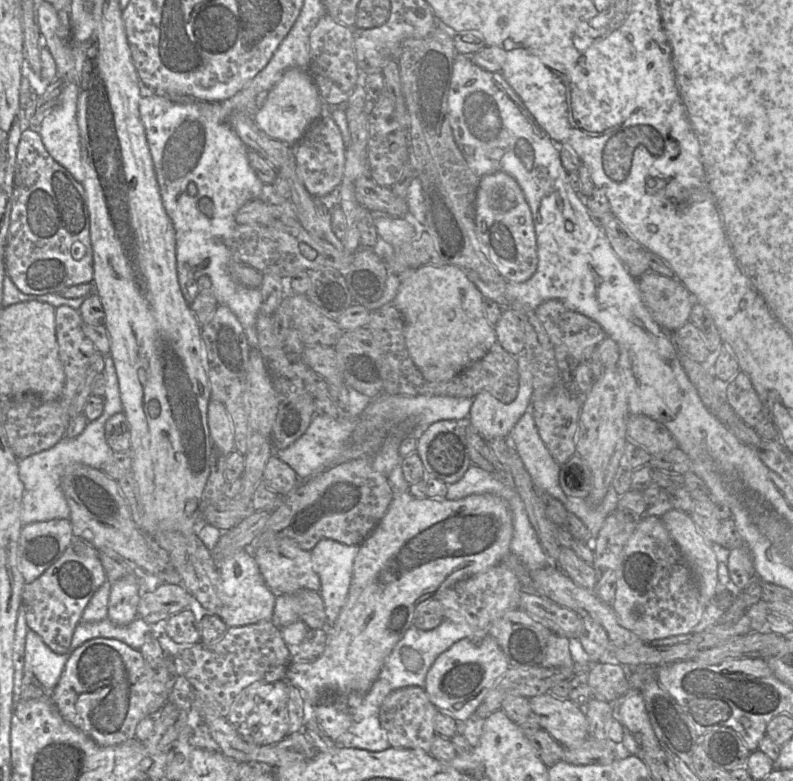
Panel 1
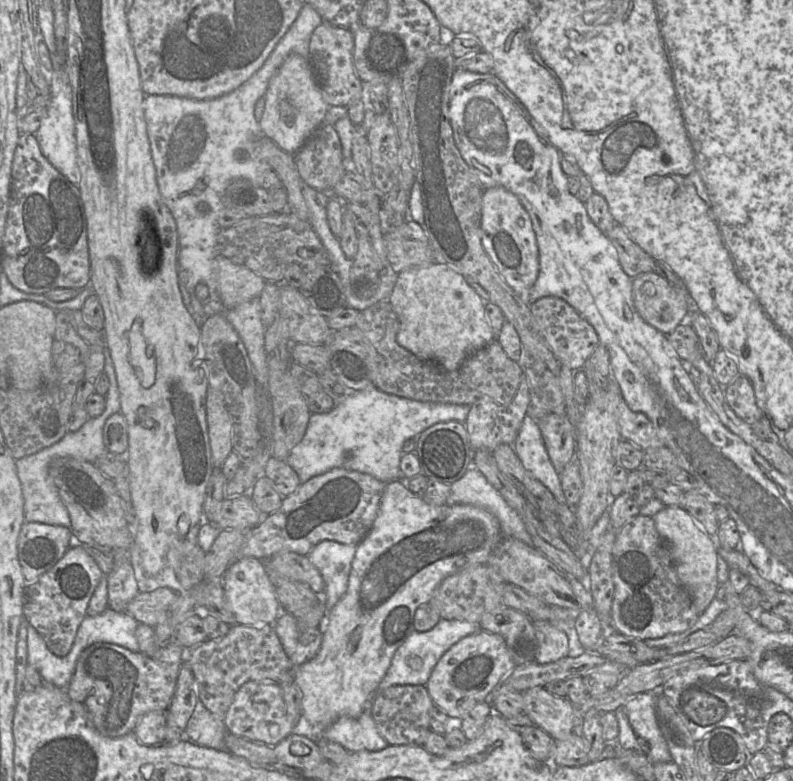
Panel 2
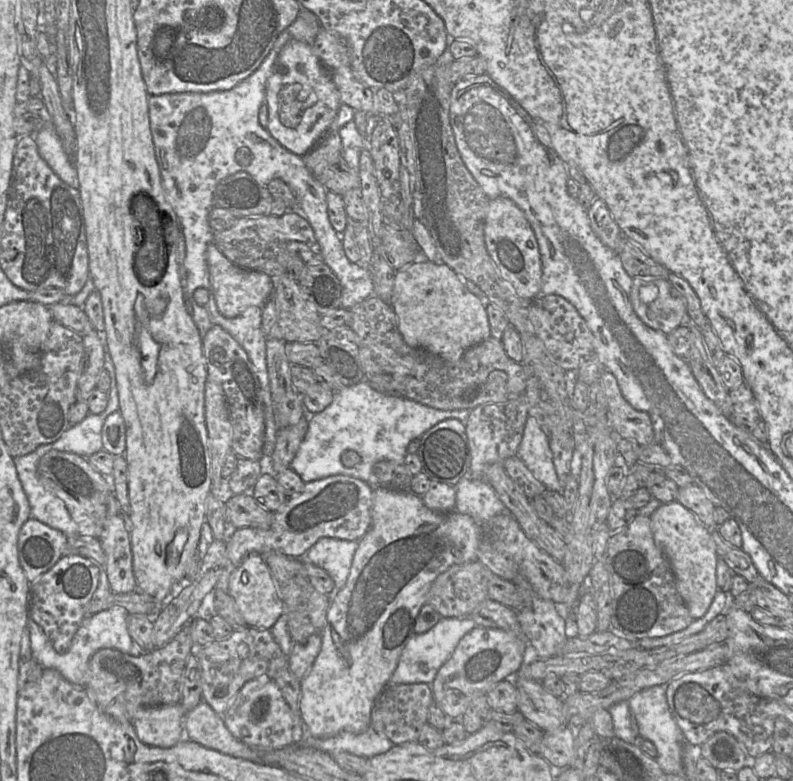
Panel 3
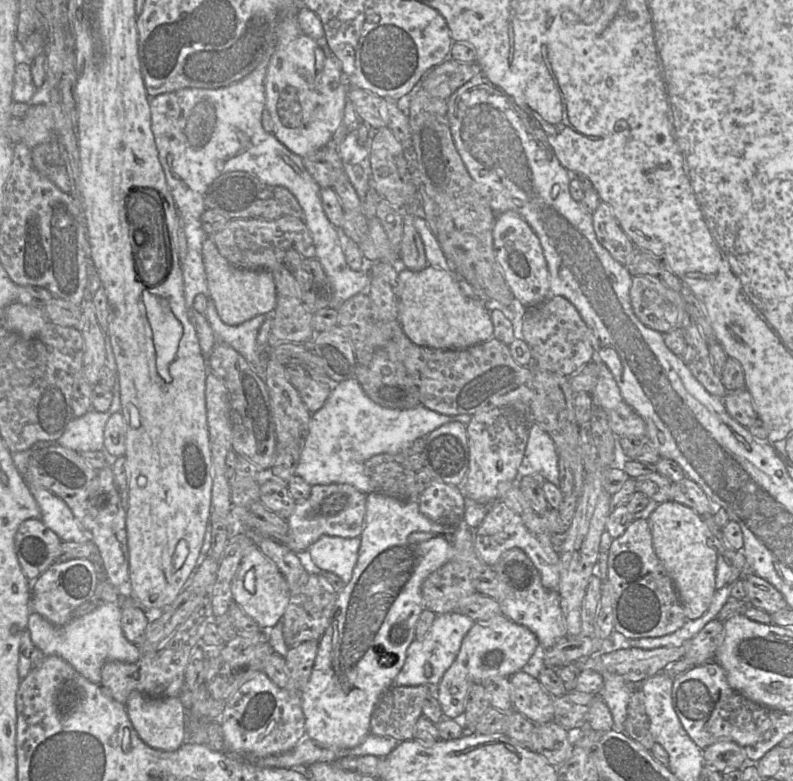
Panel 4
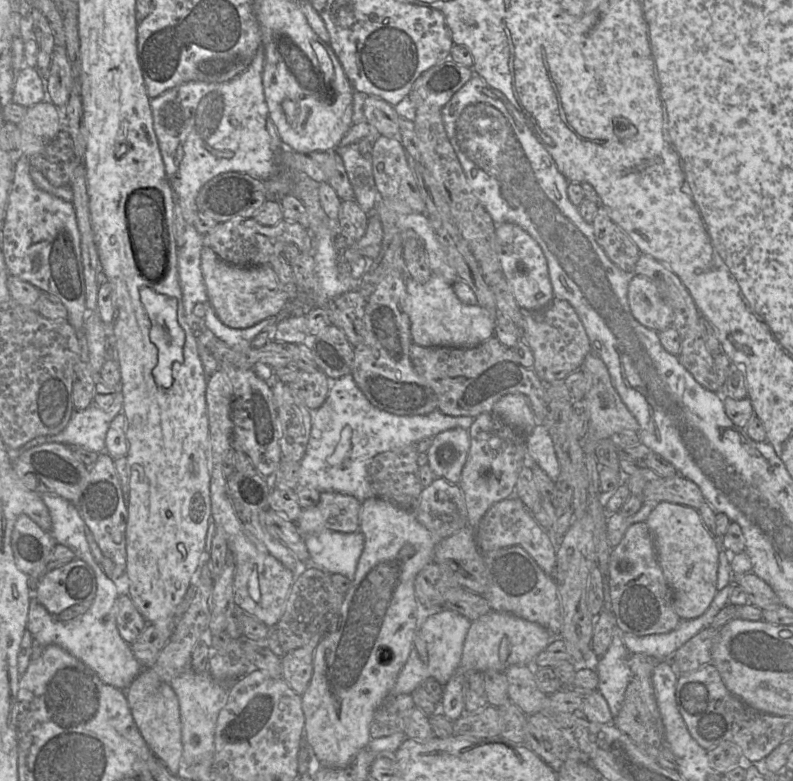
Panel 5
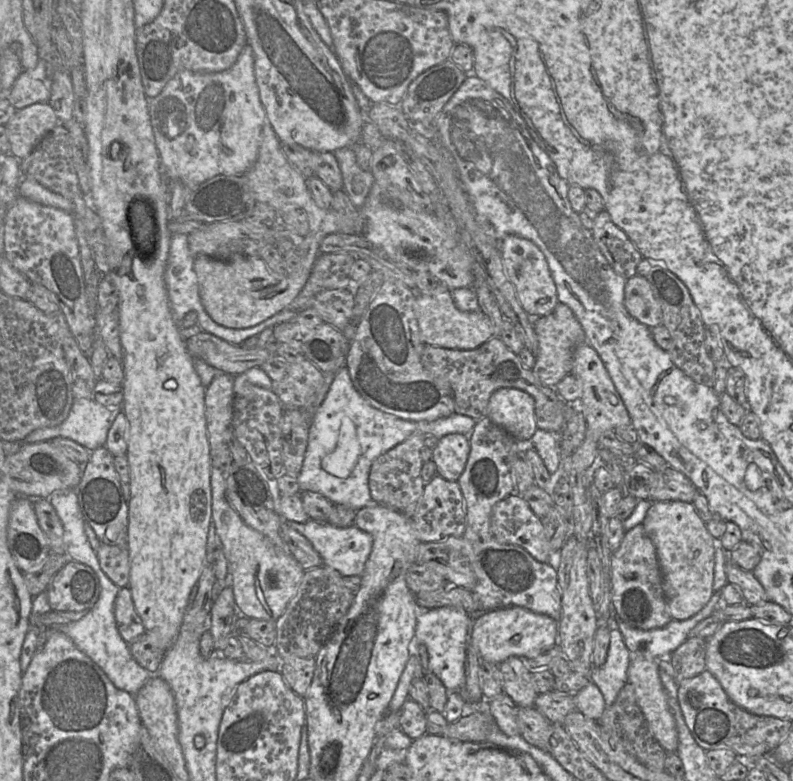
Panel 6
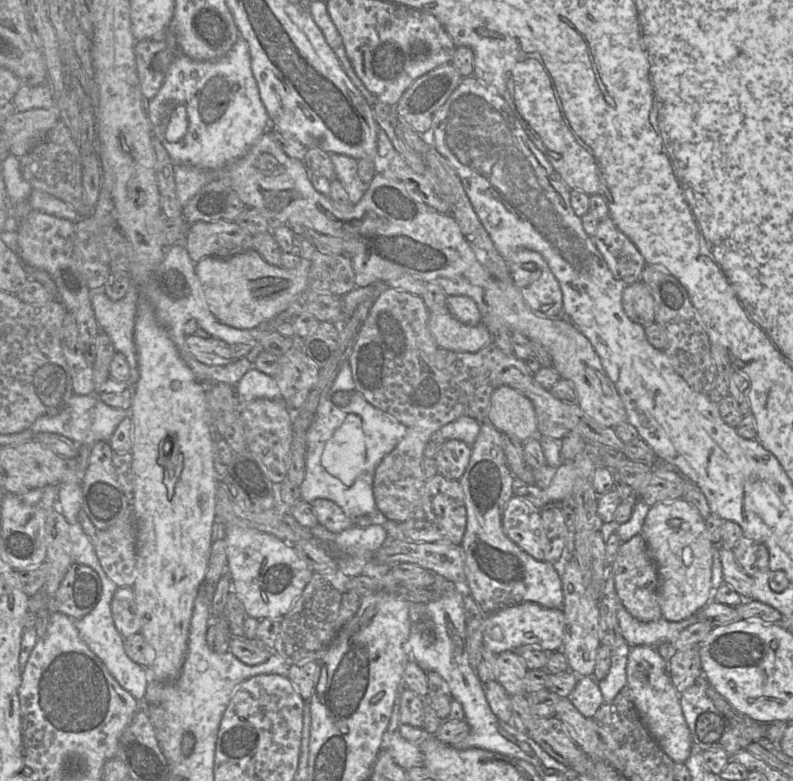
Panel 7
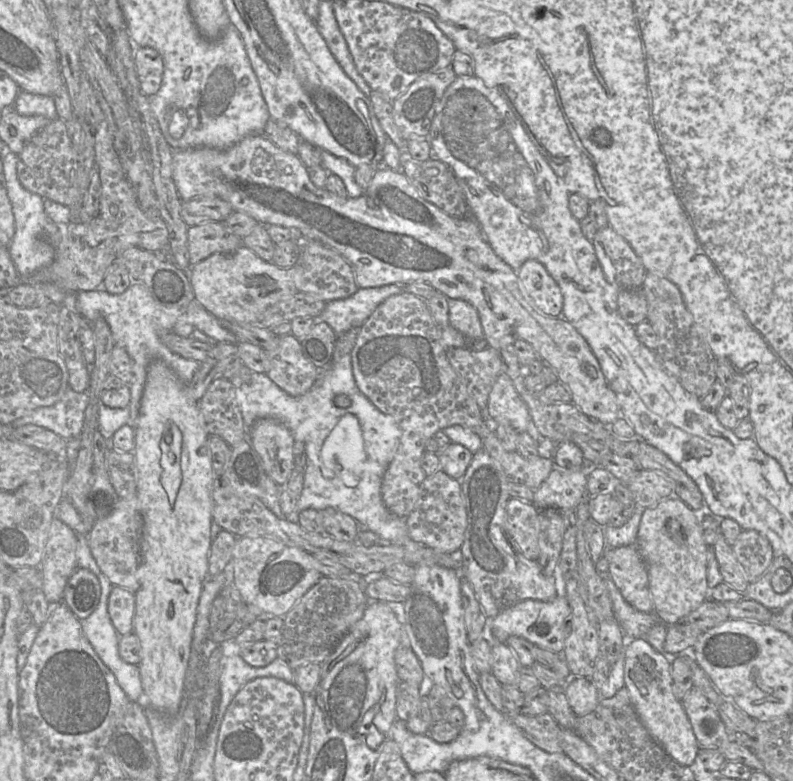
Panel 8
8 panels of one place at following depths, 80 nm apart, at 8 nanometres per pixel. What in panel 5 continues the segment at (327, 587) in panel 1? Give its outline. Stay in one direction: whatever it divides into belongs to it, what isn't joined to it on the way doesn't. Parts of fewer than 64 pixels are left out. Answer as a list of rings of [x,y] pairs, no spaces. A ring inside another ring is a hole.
[[[324,530],[306,535],[305,544],[314,567],[353,580],[364,548],[364,536],[360,531],[342,533]]]

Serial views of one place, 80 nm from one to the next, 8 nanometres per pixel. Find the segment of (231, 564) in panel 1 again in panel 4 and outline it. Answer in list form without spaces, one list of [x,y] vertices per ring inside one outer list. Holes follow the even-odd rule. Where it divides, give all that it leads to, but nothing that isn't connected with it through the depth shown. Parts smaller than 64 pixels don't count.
[[[252,545],[240,563],[231,585],[233,602],[237,603],[246,615],[251,617],[261,631],[268,632],[280,620],[289,603],[288,584],[276,566],[258,547]]]

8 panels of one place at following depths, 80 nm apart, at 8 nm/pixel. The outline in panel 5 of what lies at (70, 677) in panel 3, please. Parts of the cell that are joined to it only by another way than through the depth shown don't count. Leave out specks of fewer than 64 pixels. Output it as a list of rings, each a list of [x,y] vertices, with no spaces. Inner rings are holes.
[[[98,569],[93,571],[97,590],[90,608],[82,616],[70,621],[60,621],[33,595],[29,605],[27,630],[43,646],[56,644],[65,649],[91,668],[103,683],[126,691],[144,668],[135,658],[131,644],[122,639],[117,628],[116,604],[120,595],[120,586],[117,586],[104,571]]]

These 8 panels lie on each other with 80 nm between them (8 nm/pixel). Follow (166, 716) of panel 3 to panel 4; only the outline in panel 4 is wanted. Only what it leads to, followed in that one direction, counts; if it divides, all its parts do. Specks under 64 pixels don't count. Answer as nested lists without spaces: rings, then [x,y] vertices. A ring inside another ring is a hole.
[[[133,691],[125,705],[134,729],[148,746],[162,751],[175,751],[187,740],[187,712],[179,696],[154,698]]]

